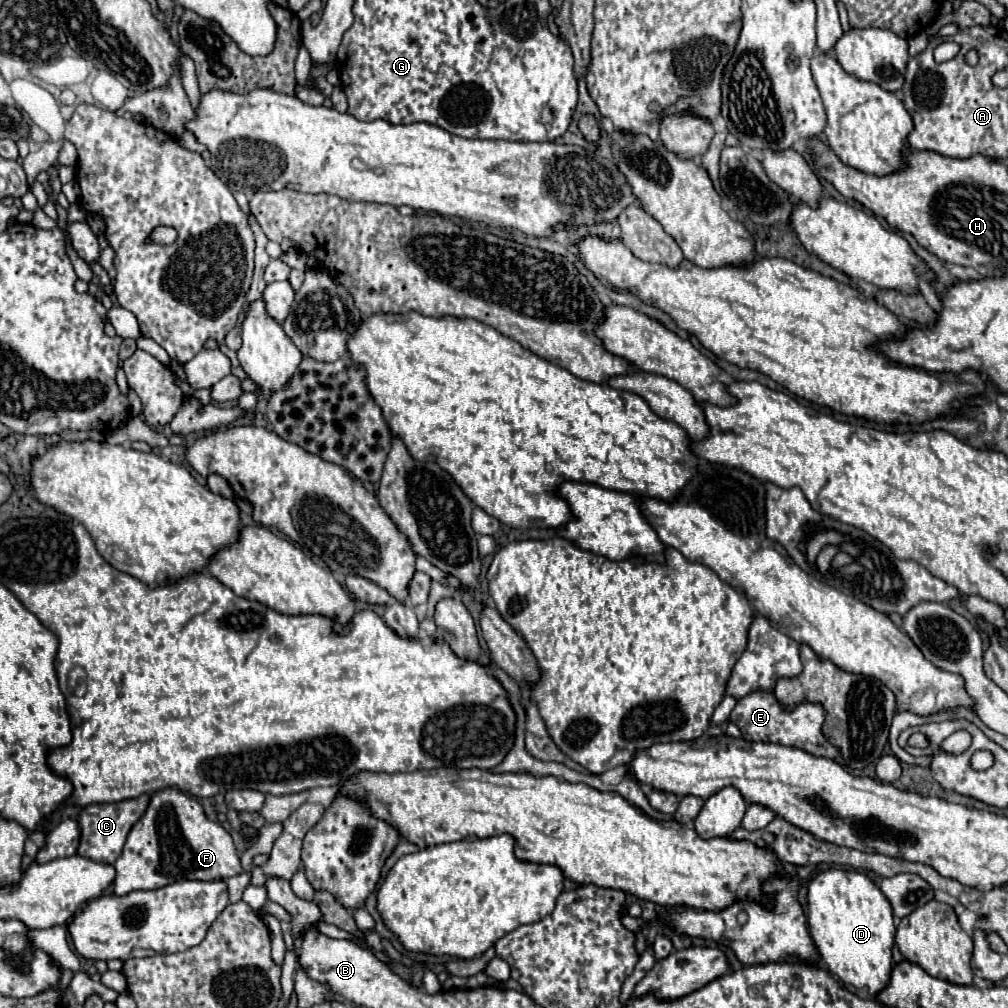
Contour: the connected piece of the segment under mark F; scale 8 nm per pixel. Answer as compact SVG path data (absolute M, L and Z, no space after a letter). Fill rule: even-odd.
M163 788L151 796L145 814L131 828L123 854L117 858L113 866L117 872L113 894L117 896L125 896L127 892L133 892L133 890L163 888L177 880L219 880L219 878L225 880L229 876L243 872L233 838L227 834L227 830L221 824L209 820L203 812L203 806L195 798L189 798L177 788Z

